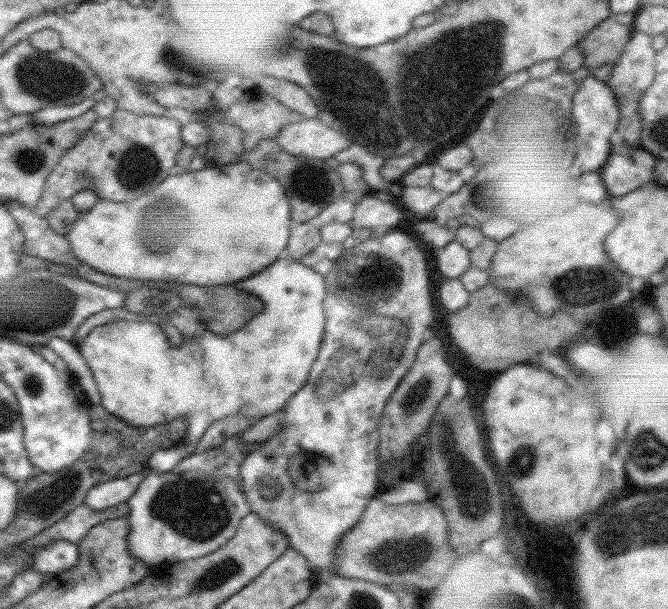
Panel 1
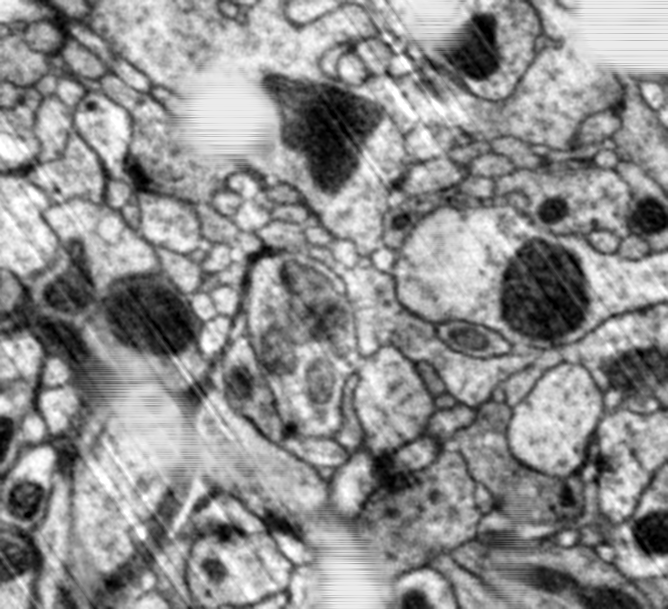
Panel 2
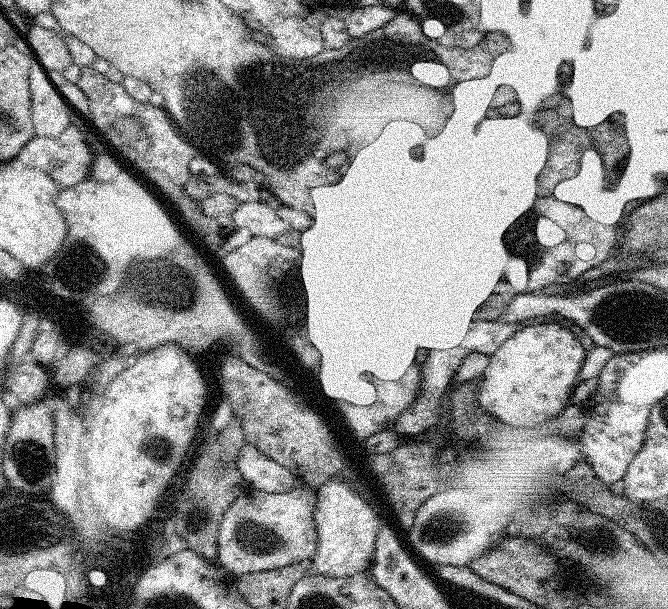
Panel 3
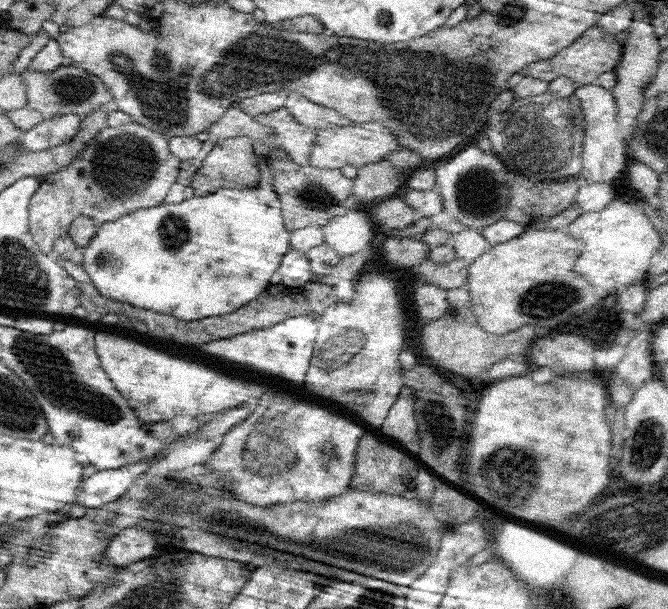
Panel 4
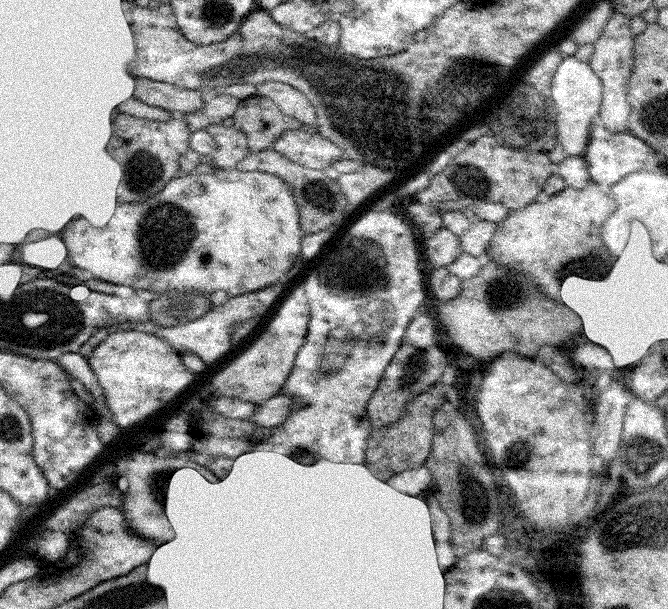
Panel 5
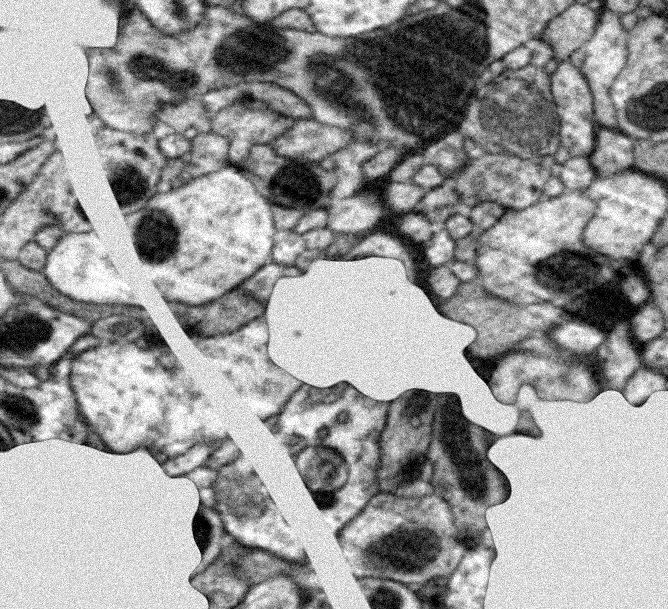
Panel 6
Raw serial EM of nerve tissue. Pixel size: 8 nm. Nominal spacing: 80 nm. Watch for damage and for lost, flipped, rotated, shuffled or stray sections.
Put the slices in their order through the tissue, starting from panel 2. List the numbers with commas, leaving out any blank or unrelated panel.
2, 3, 5, 1, 6, 4

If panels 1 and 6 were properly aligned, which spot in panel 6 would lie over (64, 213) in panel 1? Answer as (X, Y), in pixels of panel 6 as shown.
(27, 246)

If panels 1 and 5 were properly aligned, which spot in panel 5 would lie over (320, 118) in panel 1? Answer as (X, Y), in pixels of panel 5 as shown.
(329, 128)

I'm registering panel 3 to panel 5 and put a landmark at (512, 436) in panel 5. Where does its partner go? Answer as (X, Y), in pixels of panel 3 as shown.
(164, 432)

